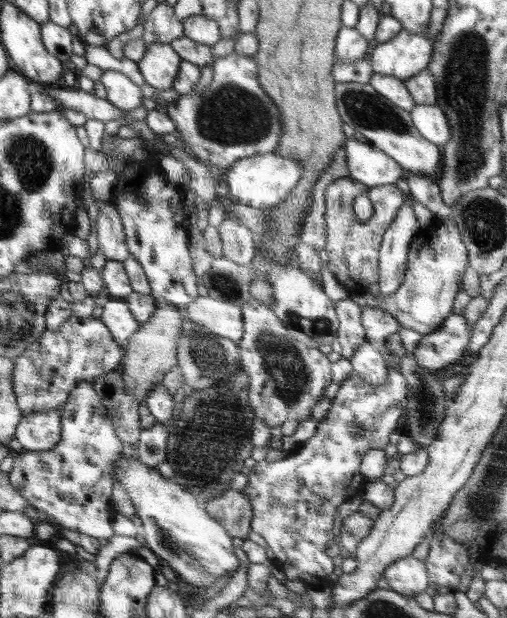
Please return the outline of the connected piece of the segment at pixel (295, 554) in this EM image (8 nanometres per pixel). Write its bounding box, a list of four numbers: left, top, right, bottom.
[241,331,408,583]

